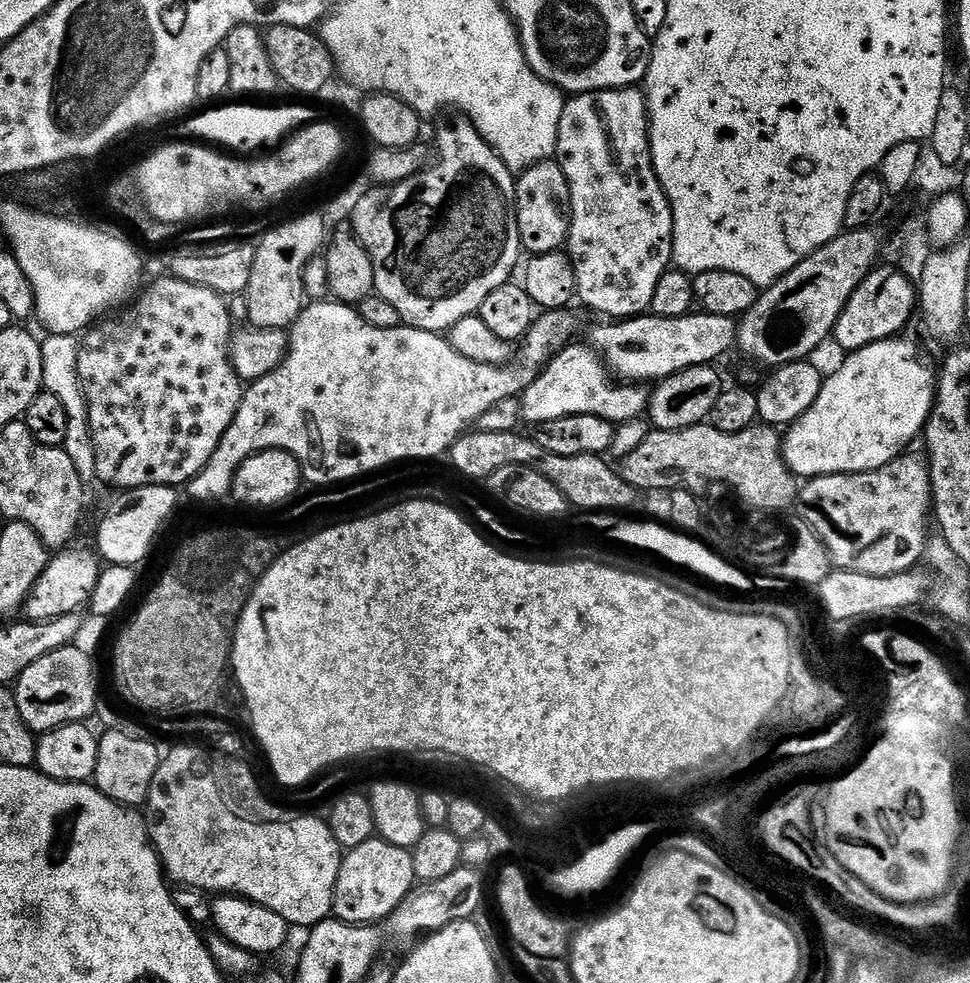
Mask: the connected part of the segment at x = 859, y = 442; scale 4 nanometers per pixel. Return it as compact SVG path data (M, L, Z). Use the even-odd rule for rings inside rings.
M905 338L874 342L857 352L847 353L840 369L823 381L812 408L787 429L782 440L784 460L800 478L837 476L847 472L869 472L886 466L905 451L916 435L925 431L936 402L937 377L920 361L920 352Z

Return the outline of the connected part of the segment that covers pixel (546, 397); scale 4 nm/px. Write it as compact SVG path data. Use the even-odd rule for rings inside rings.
M572 342L553 356L544 365L537 377L526 387L520 398L521 417L525 423L527 421L532 423L532 426L539 426L570 415L594 415L600 419L609 420L616 426L623 424L625 420L637 419L646 408L646 392L640 389L643 387L632 382L615 382L616 384L612 384L611 379L613 380L613 377L604 361L591 347L585 346L583 348L578 342Z

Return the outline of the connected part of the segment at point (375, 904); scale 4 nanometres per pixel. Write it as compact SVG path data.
M382 838L349 848L340 861L336 883L335 915L345 924L372 925L387 919L417 887L416 871L409 849L399 848Z

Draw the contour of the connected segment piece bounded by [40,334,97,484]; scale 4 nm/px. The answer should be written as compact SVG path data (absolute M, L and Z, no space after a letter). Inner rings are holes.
M47 335L41 341L43 358L43 380L45 391L52 395L66 409L67 436L64 448L70 460L74 462L74 468L78 470L79 478L85 484L90 484L97 479L96 475L96 451L93 449L91 432L88 422L88 404L85 402L83 385L77 374L77 358L79 356L79 341L70 335Z

